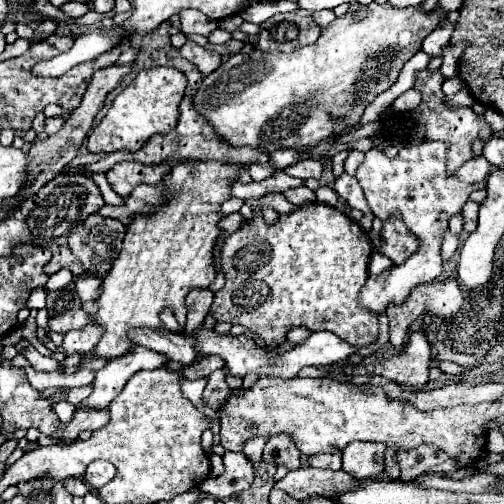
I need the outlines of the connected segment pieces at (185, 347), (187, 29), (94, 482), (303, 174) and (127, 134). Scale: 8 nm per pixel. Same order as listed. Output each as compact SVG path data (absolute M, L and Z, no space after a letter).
M144 328L144 330L134 330L130 336L138 346L156 350L158 354L168 356L168 360L180 362L184 366L192 364L198 358L198 352L194 352L194 340L188 336L182 336L182 334L178 336L178 334L172 334L166 330L162 332L162 330Z
M182 10L180 12L180 30L188 36L188 34L202 34L208 36L212 30L218 28L216 20L210 20L208 16L204 16L200 10Z
M96 460L86 468L84 480L92 490L100 490L104 484L108 484L114 478L114 474L116 474L116 468L110 462Z
M308 158L308 160L300 160L292 166L288 166L284 172L288 176L296 176L296 178L302 178L302 180L308 180L308 178L320 178L322 176L322 162L316 160L316 158Z
M158 66L140 70L136 78L114 98L102 122L92 130L88 138L88 150L106 154L116 150L136 152L150 136L172 132L180 118L180 102L184 98L184 90L186 90L186 76L176 68Z

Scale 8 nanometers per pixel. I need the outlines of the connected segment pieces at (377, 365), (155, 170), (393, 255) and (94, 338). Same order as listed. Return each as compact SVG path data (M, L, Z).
M412 332L404 352L398 352L390 360L374 360L366 366L368 374L380 374L404 388L420 390L428 382L430 370L430 344L422 332Z
M120 162L106 172L106 180L118 196L126 198L138 184L160 184L164 176L170 174L170 170L172 168L168 162L156 166L146 166L140 162Z
M390 218L384 222L382 228L382 246L380 254L388 256L392 264L404 264L414 252L418 250L418 240L416 236L402 224L398 218Z
M86 324L82 330L72 330L68 334L64 334L64 342L62 342L62 352L64 356L72 356L72 354L90 354L92 348L98 344L102 336L102 328L96 324Z

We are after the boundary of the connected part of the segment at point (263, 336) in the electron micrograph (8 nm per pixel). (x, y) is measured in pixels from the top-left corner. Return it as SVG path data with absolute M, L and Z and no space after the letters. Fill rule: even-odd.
M310 202L306 206L300 206L296 208L292 214L280 214L278 220L274 224L268 224L262 216L262 206L254 206L252 208L252 218L244 222L244 226L240 230L236 230L234 234L230 234L222 248L220 248L220 270L224 272L224 278L226 278L226 284L222 290L218 290L214 294L214 302L212 302L212 308L210 308L210 314L216 318L216 322L228 322L228 324L240 324L248 330L252 330L260 340L264 340L266 346L270 344L284 344L286 342L286 334L292 330L292 328L308 328L310 332L320 332L320 330L330 330L334 334L338 334L342 340L346 340L348 344L356 346L356 348L364 348L364 346L370 346L378 340L378 318L376 314L364 310L360 304L358 304L358 296L368 280L368 262L370 262L370 256L372 256L372 242L368 238L368 232L358 224L354 222L350 216L342 214L340 210L328 206L328 204L322 204L322 202Z

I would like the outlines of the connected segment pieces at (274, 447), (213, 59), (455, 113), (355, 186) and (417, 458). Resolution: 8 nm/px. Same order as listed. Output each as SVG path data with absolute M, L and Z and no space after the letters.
M278 434L266 442L264 460L272 464L284 464L290 470L296 470L300 468L300 450L288 434Z
M188 40L182 48L180 48L180 54L190 60L192 64L196 64L196 68L202 72L202 76L208 76L212 70L216 70L220 64L222 64L222 56L218 52L212 52L212 50L206 50L202 46L198 46L196 42Z
M422 70L416 78L414 88L418 88L422 94L420 103L420 116L418 122L426 124L426 140L442 140L448 144L448 172L456 172L464 162L474 158L474 150L472 150L472 142L476 138L480 138L482 142L488 142L492 138L492 128L490 124L484 120L484 116L476 116L472 112L472 108L456 108L450 110L444 106L444 94L442 94L442 82L444 78L440 76L440 72L430 72L430 70Z
M340 174L338 178L336 178L336 184L334 184L334 190L338 192L338 196L342 196L344 200L346 200L346 204L348 206L352 206L352 208L358 208L358 210L368 210L368 204L366 204L366 200L364 200L364 194L362 194L362 188L360 188L360 184L358 184L358 180L354 178L354 176L350 176L350 174Z
M432 446L416 448L412 452L400 452L400 454L394 454L394 458L400 464L400 480L402 482L410 482L424 472L458 470L456 462L450 456L446 456L444 452L440 452Z

